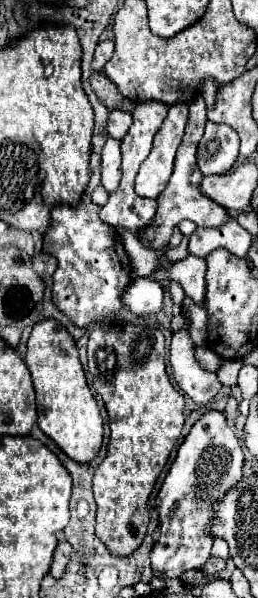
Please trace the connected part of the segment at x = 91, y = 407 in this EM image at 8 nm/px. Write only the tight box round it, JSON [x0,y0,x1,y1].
[26,320,102,464]

